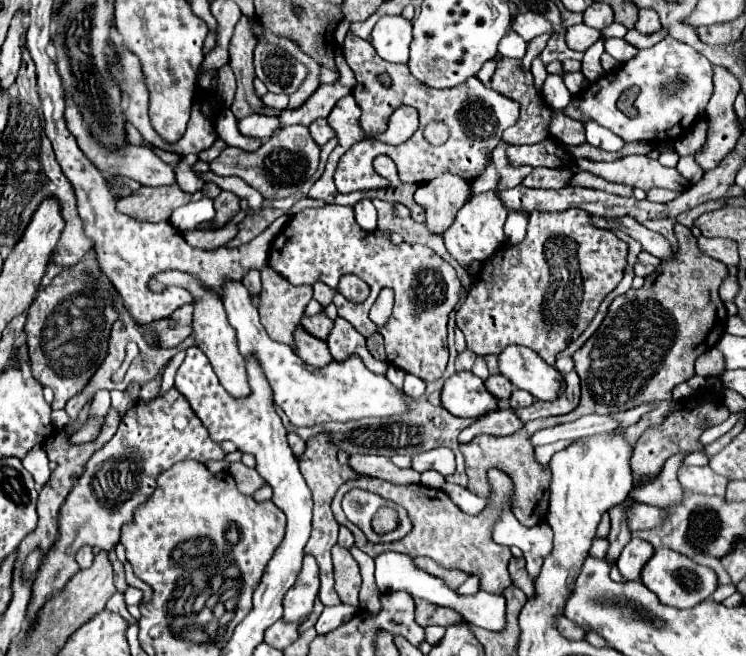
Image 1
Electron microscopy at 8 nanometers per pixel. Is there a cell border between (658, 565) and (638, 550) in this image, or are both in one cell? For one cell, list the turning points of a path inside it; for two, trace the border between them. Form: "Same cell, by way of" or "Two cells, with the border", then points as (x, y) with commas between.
Two cells, with the border (640, 581), (643, 568), (645, 567), (645, 564), (647, 564), (647, 562), (653, 557), (653, 554), (656, 552), (656, 549)

